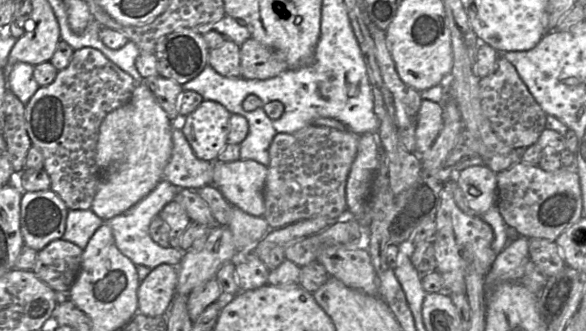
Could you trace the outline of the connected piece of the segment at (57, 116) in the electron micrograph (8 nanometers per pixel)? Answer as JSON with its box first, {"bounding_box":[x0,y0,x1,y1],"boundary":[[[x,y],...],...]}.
{"bounding_box":[25,47,137,210],"boundary":[[[83,47],[73,52],[72,58],[68,66],[57,72],[55,80],[44,87],[39,87],[35,94],[31,97],[28,103],[25,105],[25,119],[26,129],[33,146],[37,147],[44,159],[44,170],[47,172],[50,178],[50,189],[54,191],[66,204],[69,210],[88,210],[91,209],[92,202],[94,200],[97,189],[102,181],[103,172],[96,163],[96,147],[99,135],[100,125],[105,116],[111,111],[125,105],[132,97],[133,91],[137,83],[131,75],[126,73],[110,59],[104,56],[99,50],[92,47]]]}

